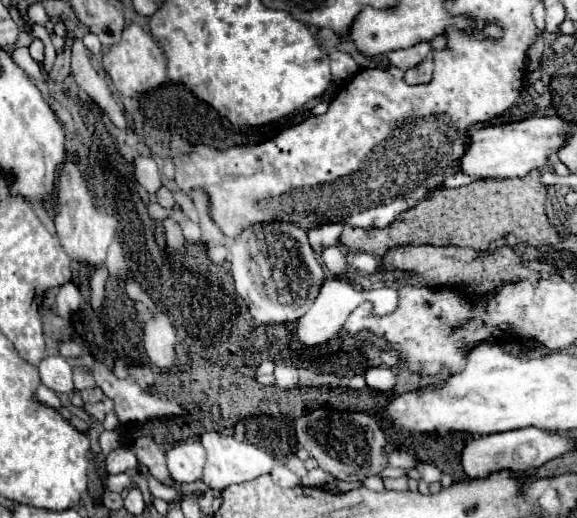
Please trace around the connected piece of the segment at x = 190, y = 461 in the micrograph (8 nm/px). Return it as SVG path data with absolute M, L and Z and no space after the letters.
M187 439L167 453L167 465L177 483L193 483L203 475L205 449L197 439Z

